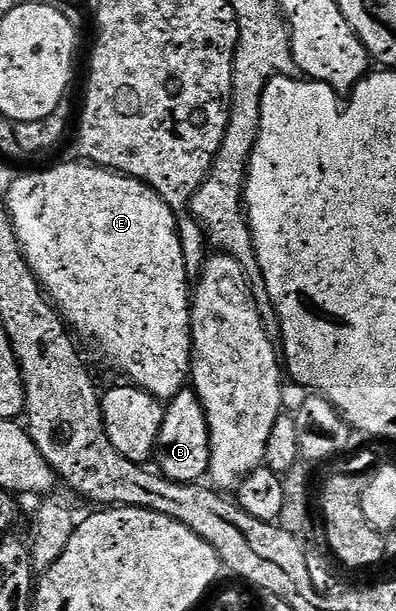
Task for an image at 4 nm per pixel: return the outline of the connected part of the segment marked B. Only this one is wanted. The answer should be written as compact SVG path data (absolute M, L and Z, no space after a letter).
M191 388L179 390L173 398L167 399L166 402L162 428L156 437L155 469L172 482L199 483L207 475L209 464L210 436L208 435L208 421L203 408L200 407L200 398L195 390Z

